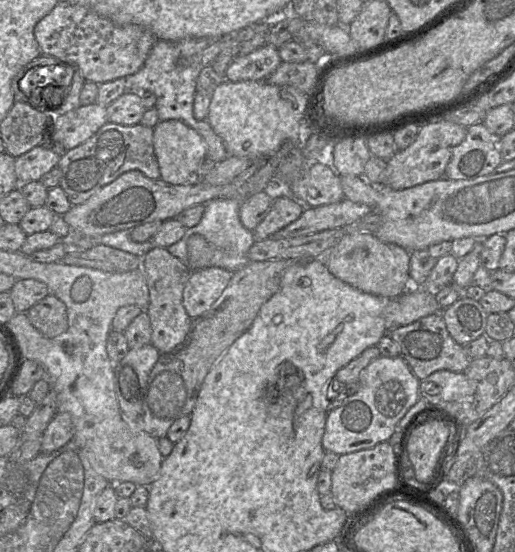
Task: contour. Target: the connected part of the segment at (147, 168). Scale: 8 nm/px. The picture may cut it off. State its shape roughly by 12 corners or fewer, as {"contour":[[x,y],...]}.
{"contour":[[108,121],[63,152],[72,206],[131,170],[159,179],[154,128]]}

